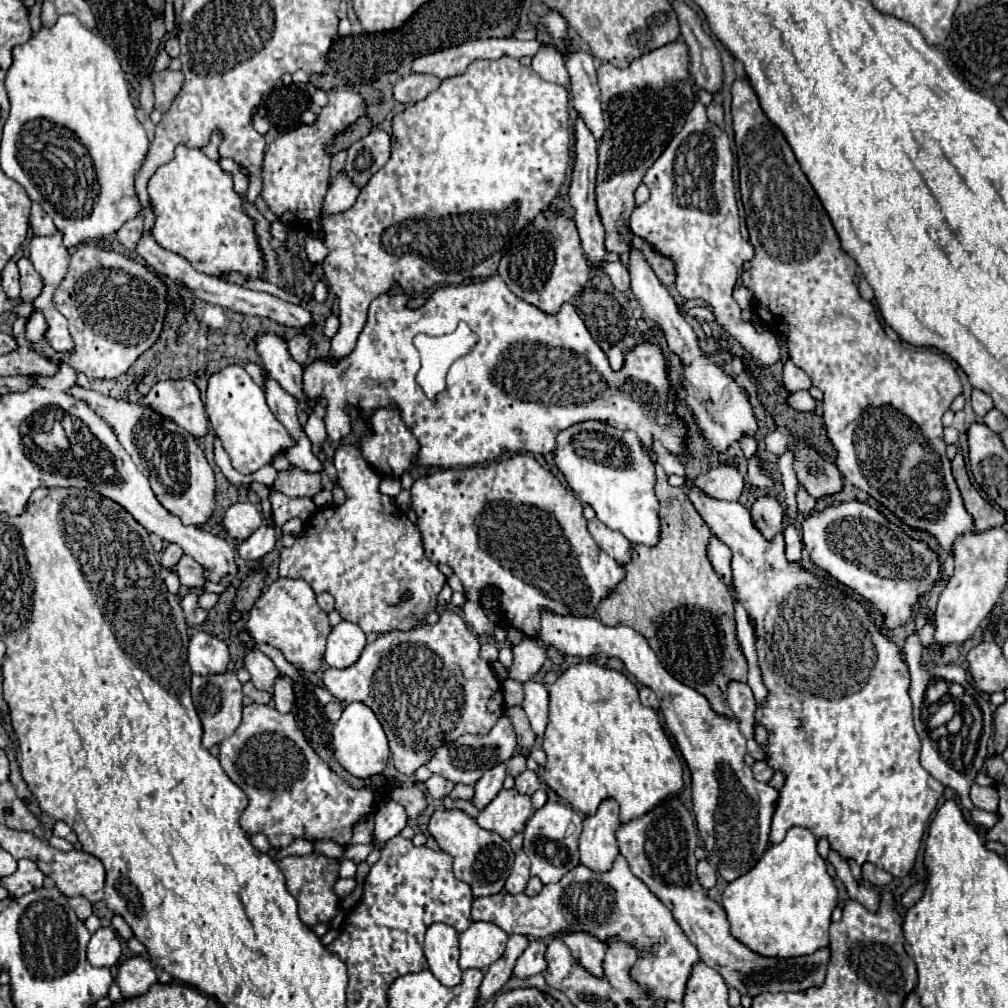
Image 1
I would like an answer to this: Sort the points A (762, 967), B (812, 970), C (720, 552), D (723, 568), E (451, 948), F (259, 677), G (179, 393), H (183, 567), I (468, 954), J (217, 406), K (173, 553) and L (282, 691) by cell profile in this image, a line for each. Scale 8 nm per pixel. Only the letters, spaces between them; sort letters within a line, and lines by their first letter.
A B
C D
E
F
G
H
I
J
K
L

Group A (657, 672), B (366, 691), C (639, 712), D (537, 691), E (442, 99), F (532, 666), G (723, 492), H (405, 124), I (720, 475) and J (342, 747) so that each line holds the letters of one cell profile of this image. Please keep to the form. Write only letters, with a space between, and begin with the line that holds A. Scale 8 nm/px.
A
B
C
D
E H
F
G I
J

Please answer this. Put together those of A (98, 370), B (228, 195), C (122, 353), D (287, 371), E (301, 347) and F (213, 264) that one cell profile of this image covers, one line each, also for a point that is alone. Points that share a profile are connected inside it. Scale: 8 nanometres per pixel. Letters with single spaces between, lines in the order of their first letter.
A C
B F
D
E

